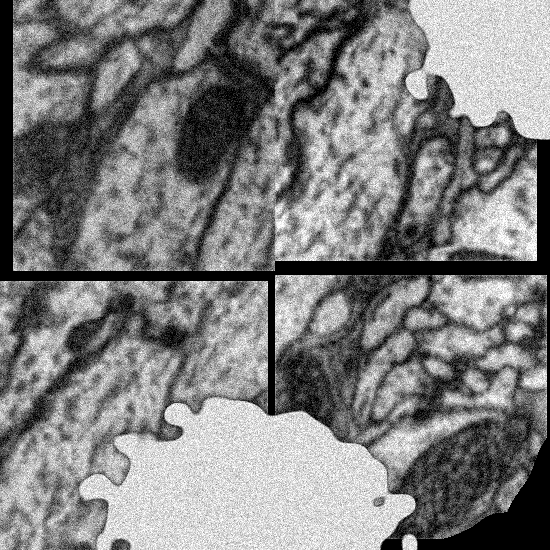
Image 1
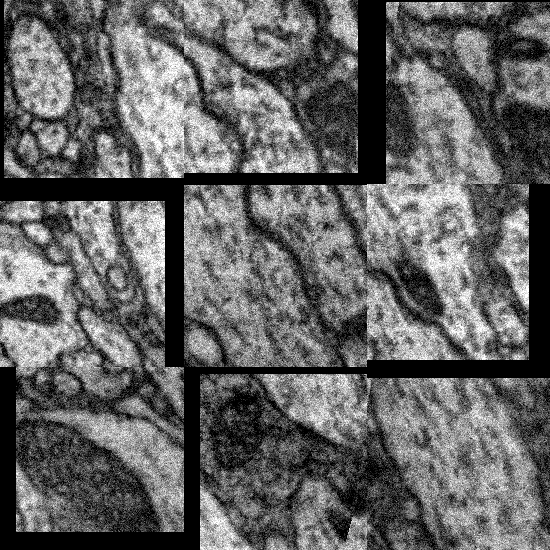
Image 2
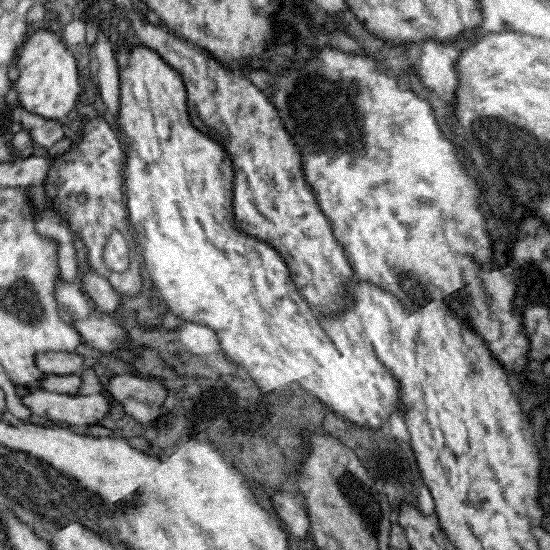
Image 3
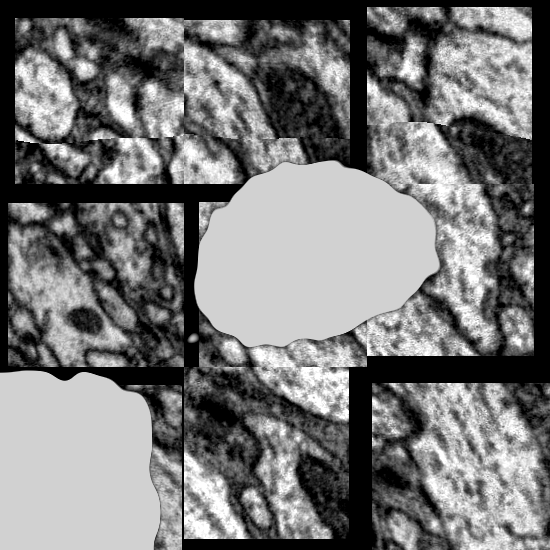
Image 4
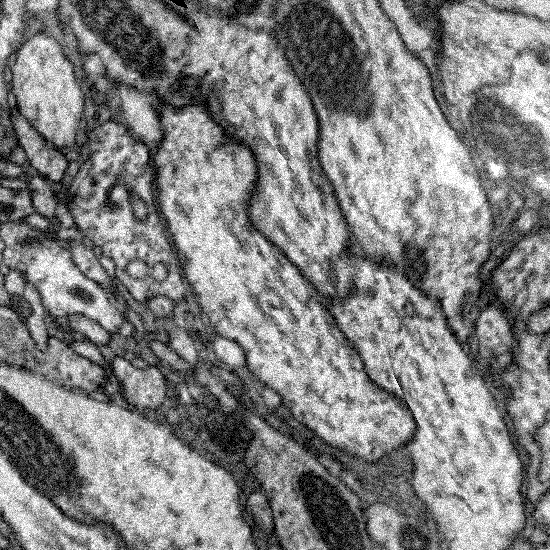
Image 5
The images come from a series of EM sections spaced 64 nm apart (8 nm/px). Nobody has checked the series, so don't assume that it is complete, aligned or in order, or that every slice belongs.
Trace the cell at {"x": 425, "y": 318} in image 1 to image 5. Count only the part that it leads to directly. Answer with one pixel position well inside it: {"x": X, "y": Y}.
{"x": 94, "y": 331}

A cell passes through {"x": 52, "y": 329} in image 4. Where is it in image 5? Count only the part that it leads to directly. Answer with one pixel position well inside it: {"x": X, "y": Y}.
{"x": 65, "y": 291}

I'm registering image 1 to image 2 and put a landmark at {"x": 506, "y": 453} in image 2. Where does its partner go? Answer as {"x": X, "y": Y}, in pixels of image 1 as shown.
{"x": 25, "y": 464}

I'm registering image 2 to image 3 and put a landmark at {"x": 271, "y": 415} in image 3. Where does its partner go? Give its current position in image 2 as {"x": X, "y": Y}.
{"x": 255, "y": 449}

